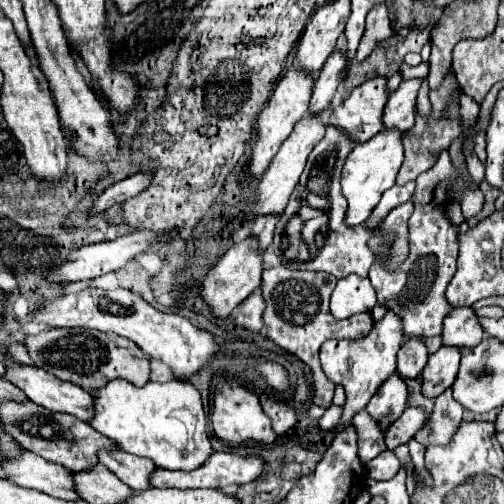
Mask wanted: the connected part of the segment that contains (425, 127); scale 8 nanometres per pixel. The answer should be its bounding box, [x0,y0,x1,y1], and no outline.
[397,72,461,182]

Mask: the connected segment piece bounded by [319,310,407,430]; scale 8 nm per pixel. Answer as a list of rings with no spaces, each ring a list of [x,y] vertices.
[[[387,310],[387,314],[377,320],[373,324],[373,328],[369,330],[369,334],[365,334],[363,338],[355,338],[355,340],[327,340],[321,350],[319,350],[319,358],[321,358],[321,366],[325,376],[335,382],[341,384],[345,388],[347,394],[347,404],[343,406],[343,422],[339,422],[341,430],[343,426],[351,424],[353,414],[357,410],[361,410],[363,406],[367,406],[367,402],[371,400],[371,396],[375,394],[375,390],[381,386],[383,378],[387,378],[387,374],[395,372],[395,362],[397,362],[397,350],[401,348],[401,344],[407,340],[407,336],[403,334],[403,320],[397,312]]]

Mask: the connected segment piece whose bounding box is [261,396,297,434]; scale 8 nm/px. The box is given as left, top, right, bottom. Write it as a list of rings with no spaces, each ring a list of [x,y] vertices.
[[[261,396],[261,406],[263,406],[265,414],[271,418],[273,430],[275,430],[277,434],[285,434],[289,428],[293,428],[293,426],[297,424],[295,412],[291,410],[289,404],[281,404],[279,400]]]

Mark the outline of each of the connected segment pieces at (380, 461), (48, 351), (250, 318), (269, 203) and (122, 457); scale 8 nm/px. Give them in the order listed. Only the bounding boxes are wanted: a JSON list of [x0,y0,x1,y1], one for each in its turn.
[[365,450,401,480],[25,328,149,392],[233,290,265,332],[251,114,325,216],[99,450,157,492]]

